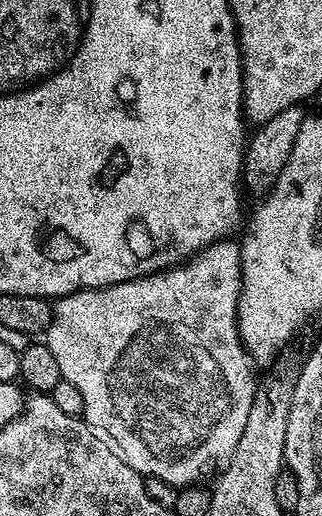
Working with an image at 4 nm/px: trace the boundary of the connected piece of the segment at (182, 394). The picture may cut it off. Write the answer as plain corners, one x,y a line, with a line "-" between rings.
222,240
211,243
180,266
170,266
169,269
149,274
146,278
100,286
94,290
76,290
74,294
67,294
52,303
53,319
43,335
43,341
55,355
62,378
79,388
79,393
83,396
85,421
112,443
128,466
135,468
135,472
145,478
158,478
168,486
184,488
204,483
204,478
212,479
231,460
243,436
243,428
247,428
247,416
251,416
251,404
259,385
259,378
253,375
255,363
246,352
237,331
237,305
240,295
241,248
236,241

